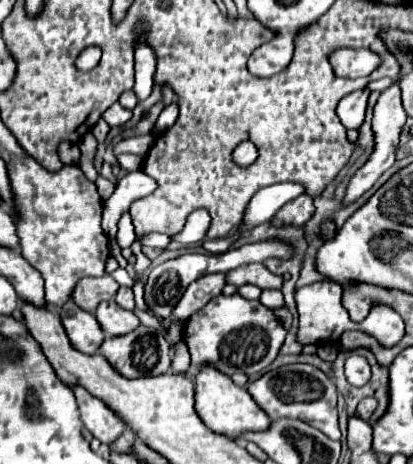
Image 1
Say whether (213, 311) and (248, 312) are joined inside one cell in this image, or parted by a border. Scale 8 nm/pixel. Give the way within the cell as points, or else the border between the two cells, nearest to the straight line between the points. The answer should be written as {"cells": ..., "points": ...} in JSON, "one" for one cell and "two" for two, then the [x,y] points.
{"cells":"one","points":[[231,318]]}

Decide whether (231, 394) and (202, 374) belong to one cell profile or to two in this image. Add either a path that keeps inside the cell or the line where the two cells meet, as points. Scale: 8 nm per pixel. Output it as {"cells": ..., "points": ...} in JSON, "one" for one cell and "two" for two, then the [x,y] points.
{"cells":"one","points":[[216,390]]}

